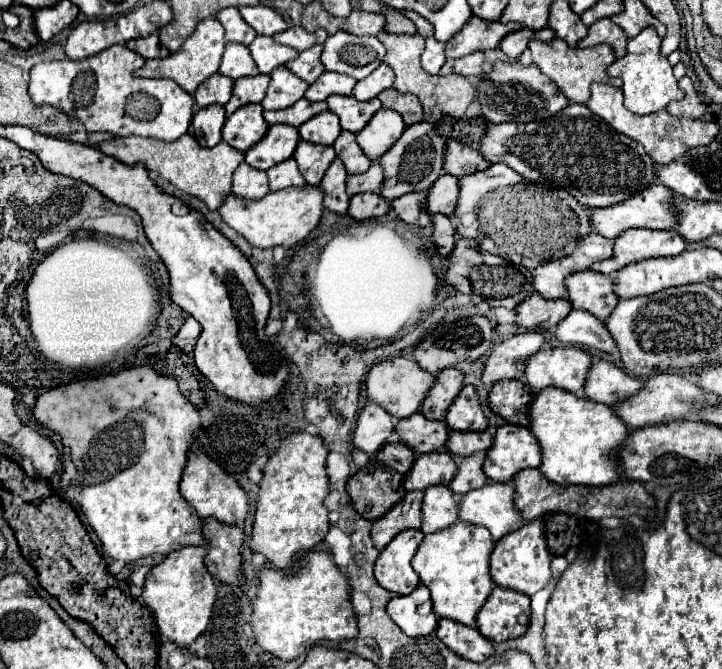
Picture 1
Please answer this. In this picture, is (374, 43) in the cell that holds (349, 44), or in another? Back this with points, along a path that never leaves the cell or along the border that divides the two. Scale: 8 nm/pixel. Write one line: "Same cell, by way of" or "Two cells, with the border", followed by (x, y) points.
Same cell, by way of (356, 40)

